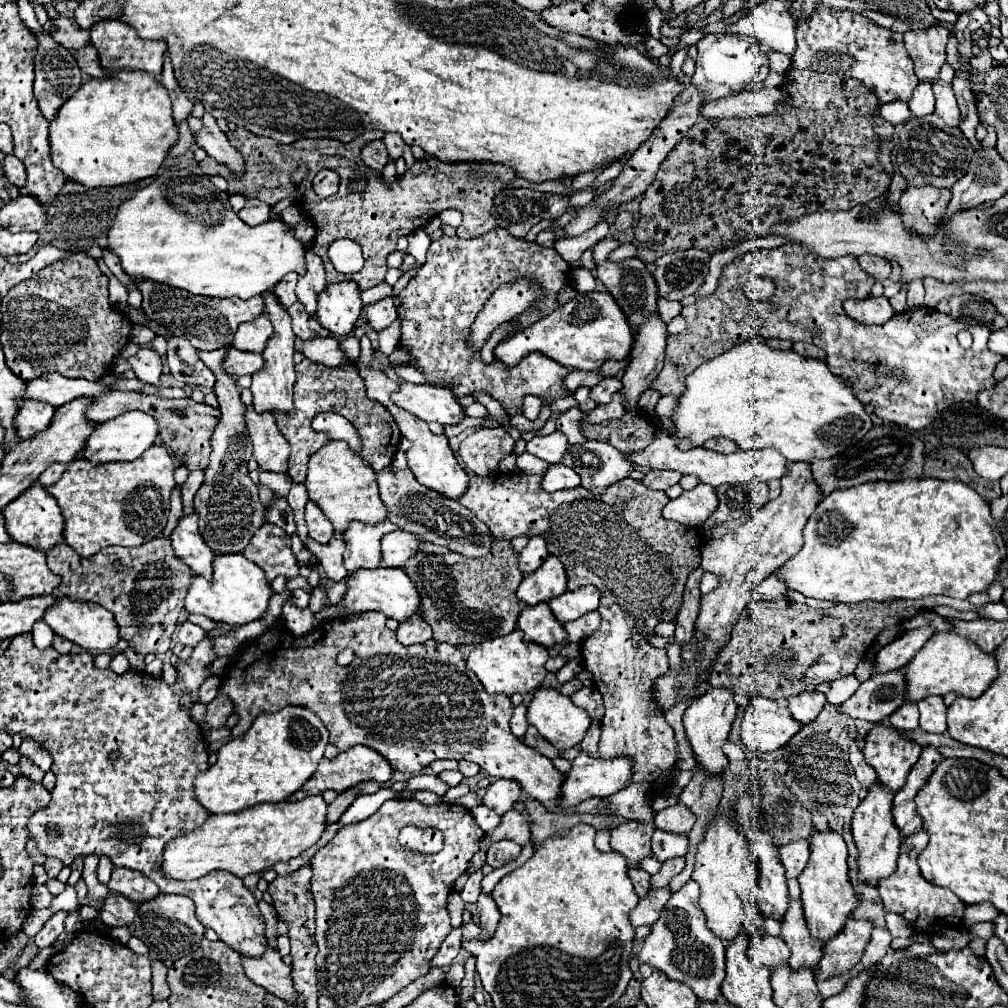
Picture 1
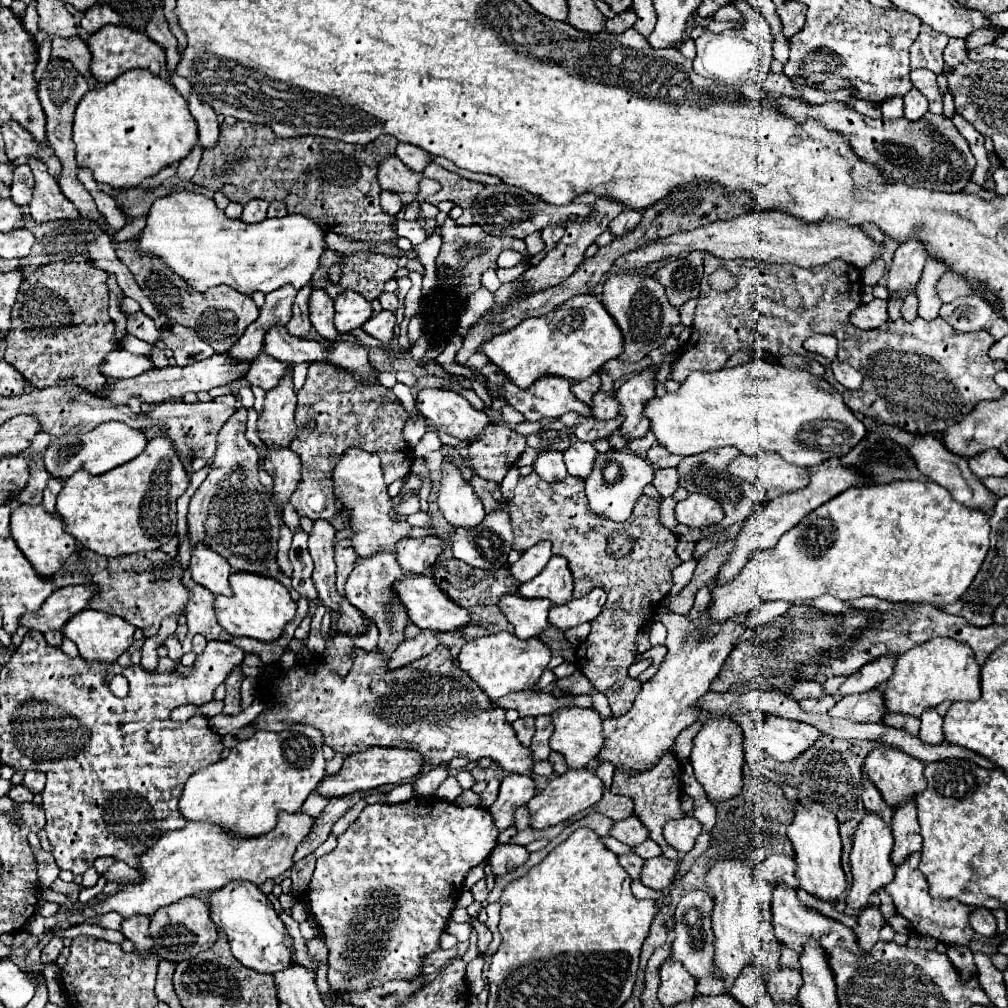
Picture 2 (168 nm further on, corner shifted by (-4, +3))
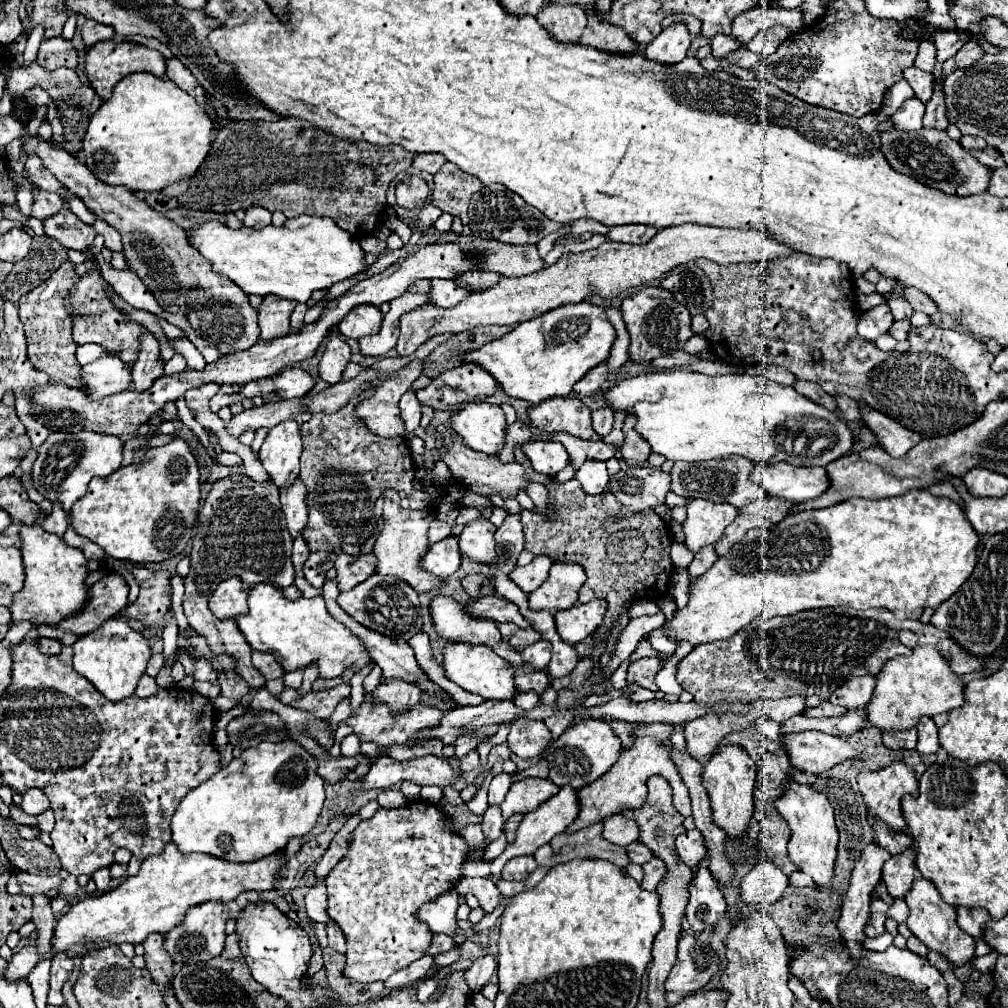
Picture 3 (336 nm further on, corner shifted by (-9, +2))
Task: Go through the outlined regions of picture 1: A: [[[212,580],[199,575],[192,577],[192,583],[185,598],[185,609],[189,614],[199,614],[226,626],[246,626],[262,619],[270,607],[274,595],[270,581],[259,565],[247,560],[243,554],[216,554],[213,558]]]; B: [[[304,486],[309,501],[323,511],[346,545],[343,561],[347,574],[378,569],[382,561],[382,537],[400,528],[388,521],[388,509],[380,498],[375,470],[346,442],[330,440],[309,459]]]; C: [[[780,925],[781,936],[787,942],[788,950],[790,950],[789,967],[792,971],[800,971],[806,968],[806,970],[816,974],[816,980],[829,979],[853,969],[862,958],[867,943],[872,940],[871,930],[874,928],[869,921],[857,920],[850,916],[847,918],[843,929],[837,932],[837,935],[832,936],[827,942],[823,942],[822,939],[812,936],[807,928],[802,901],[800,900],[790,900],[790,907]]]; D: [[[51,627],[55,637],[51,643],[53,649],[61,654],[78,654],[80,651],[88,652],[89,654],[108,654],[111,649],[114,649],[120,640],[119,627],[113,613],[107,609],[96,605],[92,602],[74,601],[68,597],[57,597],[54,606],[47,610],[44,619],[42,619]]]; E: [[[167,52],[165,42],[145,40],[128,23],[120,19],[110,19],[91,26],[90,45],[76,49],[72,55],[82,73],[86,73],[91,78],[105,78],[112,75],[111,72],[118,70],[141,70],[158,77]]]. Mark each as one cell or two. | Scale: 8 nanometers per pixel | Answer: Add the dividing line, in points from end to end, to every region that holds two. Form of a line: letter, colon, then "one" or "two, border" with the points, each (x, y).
A: one
B: two, border (387, 520), (381, 521), (376, 525), (366, 525), (360, 521), (352, 521), (341, 536)
C: two, border (825, 942), (822, 946), (822, 954), (818, 961), (816, 972)
D: two, border (55, 635), (58, 634), (72, 641), (81, 650)
E: two, border (90, 43), (96, 51), (99, 63), (111, 71)

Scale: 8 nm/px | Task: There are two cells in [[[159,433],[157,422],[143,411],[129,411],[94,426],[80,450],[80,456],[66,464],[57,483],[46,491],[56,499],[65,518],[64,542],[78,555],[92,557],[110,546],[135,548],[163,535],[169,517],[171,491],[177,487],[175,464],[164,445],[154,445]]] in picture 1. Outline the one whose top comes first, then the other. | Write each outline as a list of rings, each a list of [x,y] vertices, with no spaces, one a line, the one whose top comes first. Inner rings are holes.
[[[138,410],[129,411],[115,417],[115,419],[94,426],[91,434],[84,442],[84,447],[80,450],[80,458],[86,459],[92,466],[119,461],[135,461],[135,459],[143,455],[143,452],[153,446],[158,433],[157,422],[155,422],[155,419],[150,418],[150,415]]]
[[[154,445],[135,461],[103,463],[92,466],[86,459],[77,456],[66,464],[65,472],[57,483],[46,491],[56,499],[65,518],[64,542],[78,555],[92,557],[110,546],[135,548],[163,535],[169,517],[171,491],[177,487],[174,478],[175,464],[164,445]]]

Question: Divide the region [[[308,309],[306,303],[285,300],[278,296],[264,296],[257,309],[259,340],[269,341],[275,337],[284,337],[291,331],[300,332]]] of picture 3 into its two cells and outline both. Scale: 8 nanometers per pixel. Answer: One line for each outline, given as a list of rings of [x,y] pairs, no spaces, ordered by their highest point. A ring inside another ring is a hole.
[[[264,296],[258,307],[259,340],[269,341],[275,337],[284,337],[291,330],[290,320],[297,302],[278,296]]]
[[[297,302],[294,312],[292,312],[290,326],[293,332],[300,332],[304,326],[305,313],[308,312],[309,306],[306,303]]]

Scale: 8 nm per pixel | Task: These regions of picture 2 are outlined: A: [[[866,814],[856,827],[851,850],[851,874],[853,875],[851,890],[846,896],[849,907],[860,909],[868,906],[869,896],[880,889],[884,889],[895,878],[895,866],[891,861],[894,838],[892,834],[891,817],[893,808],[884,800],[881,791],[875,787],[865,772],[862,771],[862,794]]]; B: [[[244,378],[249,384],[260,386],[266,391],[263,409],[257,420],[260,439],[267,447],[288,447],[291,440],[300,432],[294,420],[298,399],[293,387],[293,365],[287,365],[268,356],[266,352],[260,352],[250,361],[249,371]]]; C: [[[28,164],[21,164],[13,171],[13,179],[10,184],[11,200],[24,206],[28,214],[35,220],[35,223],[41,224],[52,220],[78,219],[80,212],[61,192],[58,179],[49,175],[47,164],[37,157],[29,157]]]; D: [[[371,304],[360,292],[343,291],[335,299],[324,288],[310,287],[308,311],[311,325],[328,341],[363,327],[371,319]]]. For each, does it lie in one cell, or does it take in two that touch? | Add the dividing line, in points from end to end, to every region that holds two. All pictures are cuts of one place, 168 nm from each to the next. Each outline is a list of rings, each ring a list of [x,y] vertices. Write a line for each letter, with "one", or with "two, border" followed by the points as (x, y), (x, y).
A: two, border (866, 811), (870, 810), (877, 814), (888, 826)
B: two, border (287, 365), (276, 384), (265, 390)
C: two, border (27, 165), (30, 167), (33, 175), (33, 186), (26, 208)
D: two, border (334, 299), (333, 325), (339, 333)

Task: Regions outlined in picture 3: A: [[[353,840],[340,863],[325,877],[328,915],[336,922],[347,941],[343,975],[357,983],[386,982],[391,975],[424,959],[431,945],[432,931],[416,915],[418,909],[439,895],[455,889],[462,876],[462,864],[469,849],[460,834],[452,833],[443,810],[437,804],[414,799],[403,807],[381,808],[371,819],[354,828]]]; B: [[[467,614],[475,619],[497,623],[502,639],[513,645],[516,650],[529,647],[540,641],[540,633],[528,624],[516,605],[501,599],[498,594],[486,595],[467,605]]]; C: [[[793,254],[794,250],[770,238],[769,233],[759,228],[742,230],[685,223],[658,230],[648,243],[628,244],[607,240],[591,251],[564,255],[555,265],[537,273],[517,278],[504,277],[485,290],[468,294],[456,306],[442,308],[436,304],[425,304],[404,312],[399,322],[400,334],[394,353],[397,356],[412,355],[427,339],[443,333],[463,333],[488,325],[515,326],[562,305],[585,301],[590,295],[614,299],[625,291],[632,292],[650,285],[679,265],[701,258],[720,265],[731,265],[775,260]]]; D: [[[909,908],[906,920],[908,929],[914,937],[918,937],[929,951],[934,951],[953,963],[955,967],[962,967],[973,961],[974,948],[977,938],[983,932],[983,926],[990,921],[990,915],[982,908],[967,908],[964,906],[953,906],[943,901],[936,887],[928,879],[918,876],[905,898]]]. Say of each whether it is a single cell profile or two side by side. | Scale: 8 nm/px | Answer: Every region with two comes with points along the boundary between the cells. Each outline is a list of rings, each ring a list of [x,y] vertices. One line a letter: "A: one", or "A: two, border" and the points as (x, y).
A: one
B: two, border (497, 624), (499, 622), (513, 622), (517, 626), (530, 628)
C: one
D: two, border (955, 906), (955, 922), (975, 940)

